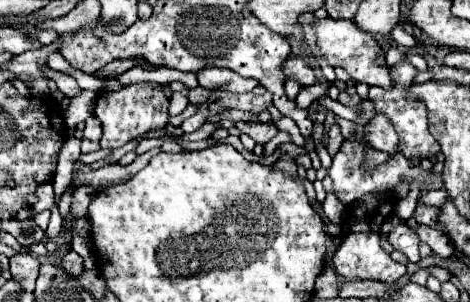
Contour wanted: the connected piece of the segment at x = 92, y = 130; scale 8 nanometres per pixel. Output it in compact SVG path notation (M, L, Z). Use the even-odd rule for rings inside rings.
M90 116L85 120L83 136L85 136L85 138L91 138L91 140L99 140L99 138L101 138L102 126L95 116Z

